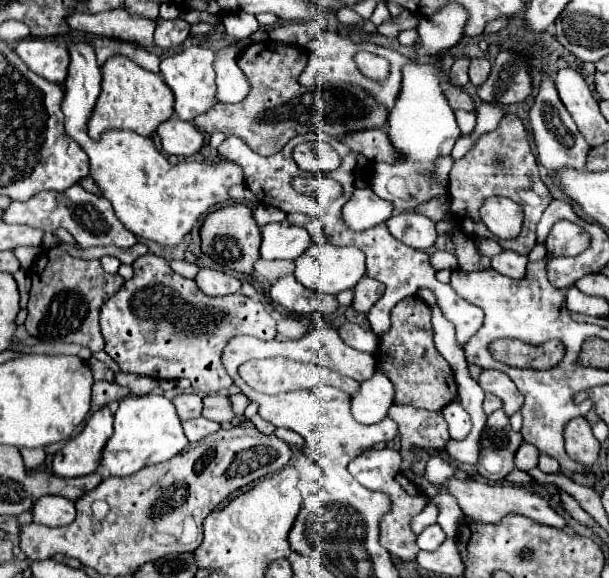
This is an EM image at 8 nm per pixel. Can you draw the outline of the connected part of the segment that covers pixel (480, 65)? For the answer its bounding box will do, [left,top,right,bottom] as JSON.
[468,58,490,86]

